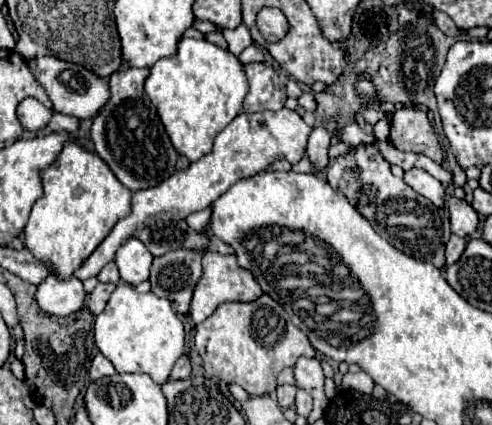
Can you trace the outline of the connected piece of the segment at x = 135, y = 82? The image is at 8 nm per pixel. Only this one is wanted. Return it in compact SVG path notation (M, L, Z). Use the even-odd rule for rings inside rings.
M124 67L116 71L110 79L110 99L92 119L90 141L96 153L108 163L114 175L130 189L140 191L148 187L156 187L166 181L176 169L174 163L178 159L176 149L172 147L164 125L150 103L150 97L144 91L144 81L148 77L148 69Z

